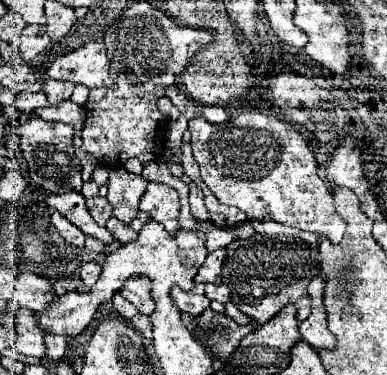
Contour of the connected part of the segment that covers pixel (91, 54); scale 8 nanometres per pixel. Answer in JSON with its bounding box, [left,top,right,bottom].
[49,40,113,88]

